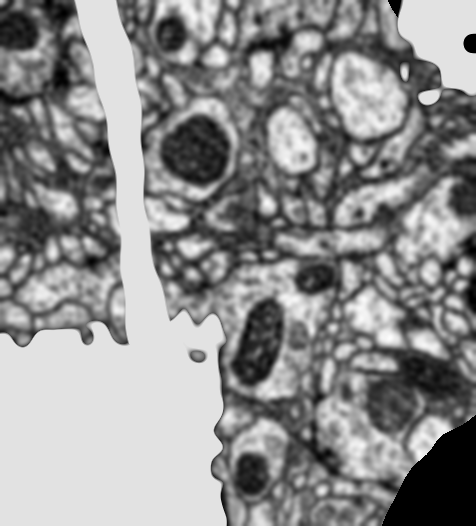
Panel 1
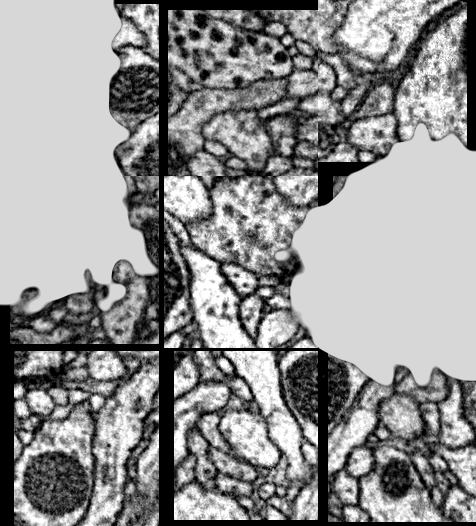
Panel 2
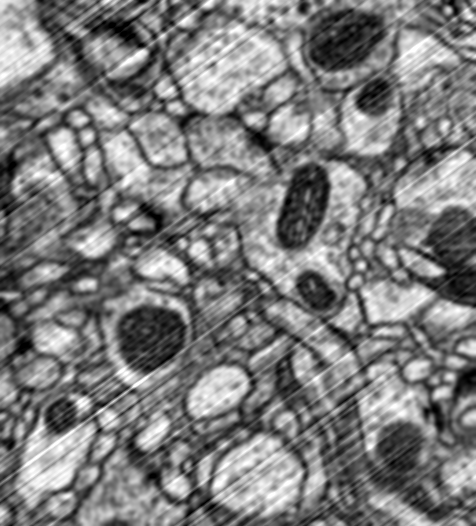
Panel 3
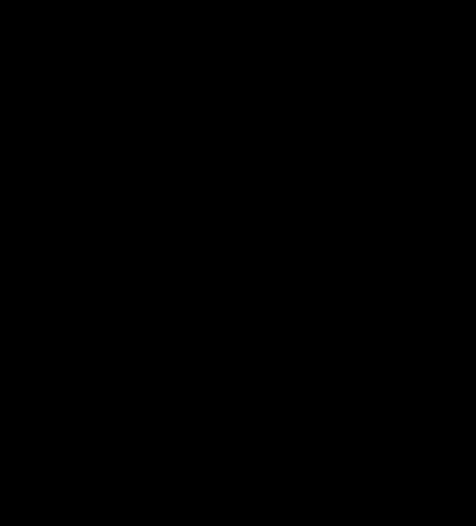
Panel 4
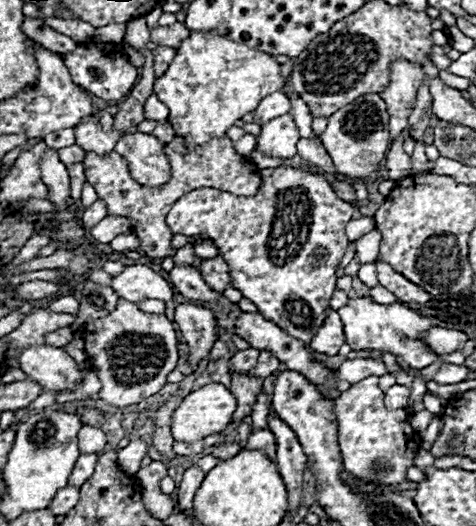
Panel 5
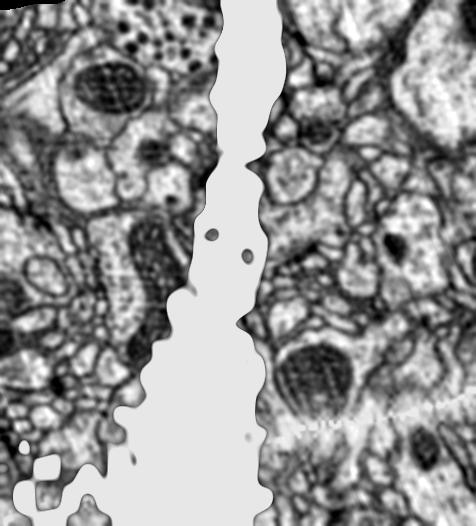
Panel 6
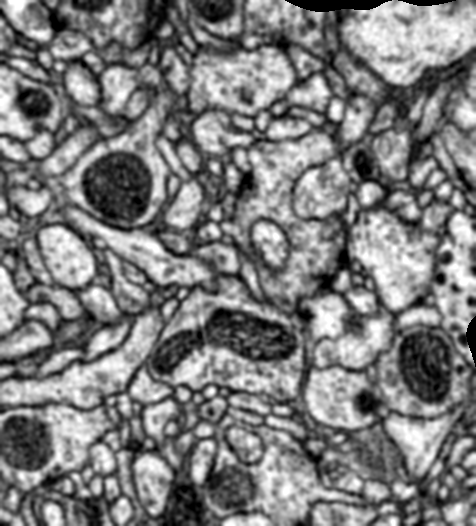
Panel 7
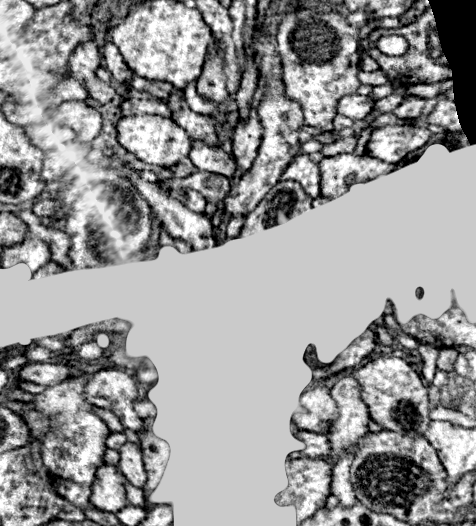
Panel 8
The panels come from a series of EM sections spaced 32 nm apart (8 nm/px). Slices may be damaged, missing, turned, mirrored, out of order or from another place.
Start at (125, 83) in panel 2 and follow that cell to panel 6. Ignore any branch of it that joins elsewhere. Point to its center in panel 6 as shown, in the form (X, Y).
(103, 90)

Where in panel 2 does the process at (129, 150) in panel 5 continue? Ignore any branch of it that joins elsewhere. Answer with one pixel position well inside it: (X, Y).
(300, 180)

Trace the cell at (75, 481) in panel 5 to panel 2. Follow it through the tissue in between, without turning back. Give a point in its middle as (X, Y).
(347, 488)

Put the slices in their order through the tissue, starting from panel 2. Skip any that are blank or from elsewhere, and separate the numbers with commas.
2, 6, 7, 8, 3, 1, 5

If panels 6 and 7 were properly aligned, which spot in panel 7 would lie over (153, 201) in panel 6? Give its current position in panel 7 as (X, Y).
(309, 332)

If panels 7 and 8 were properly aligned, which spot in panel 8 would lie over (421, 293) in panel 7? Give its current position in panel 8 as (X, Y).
(320, 498)

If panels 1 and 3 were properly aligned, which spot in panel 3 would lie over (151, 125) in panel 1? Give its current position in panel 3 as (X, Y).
(100, 333)

